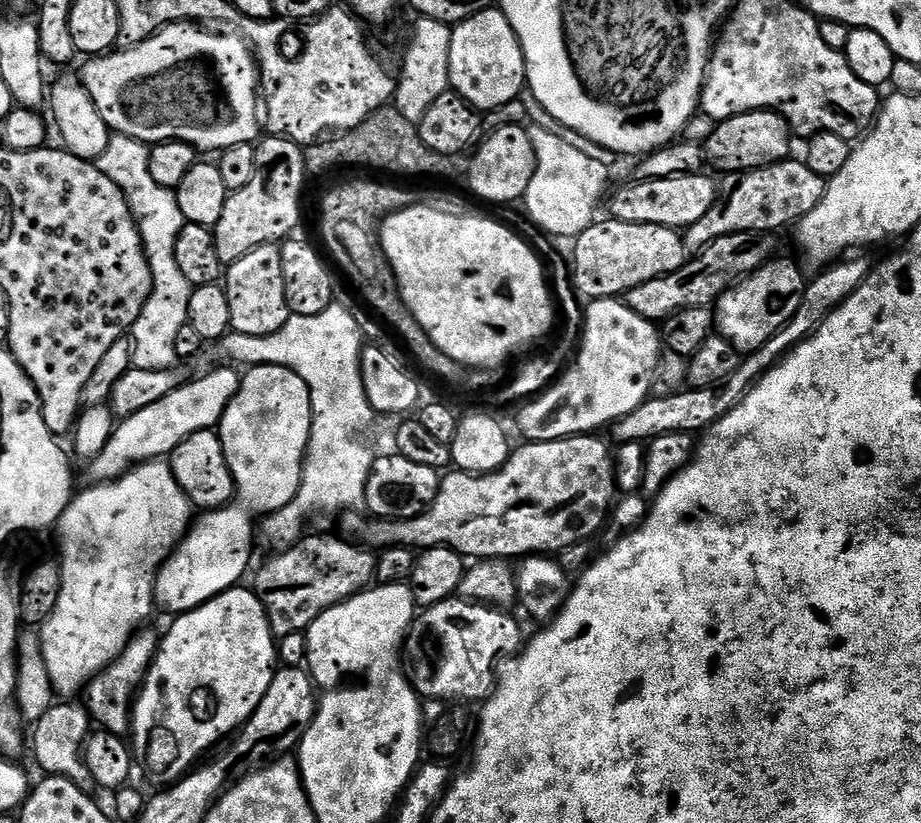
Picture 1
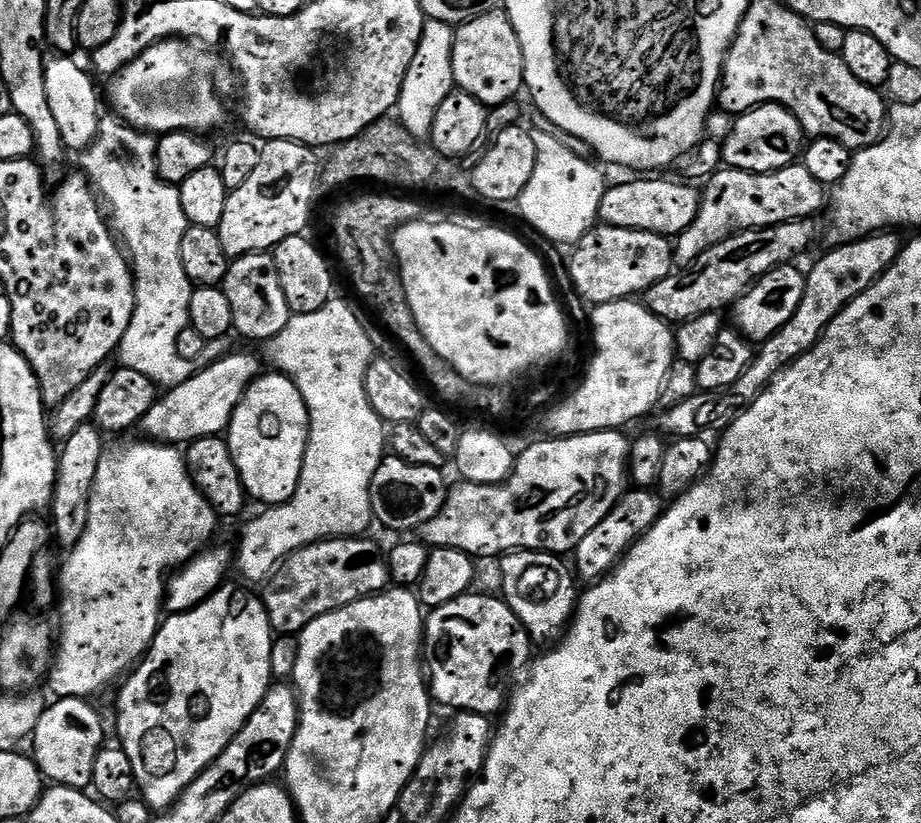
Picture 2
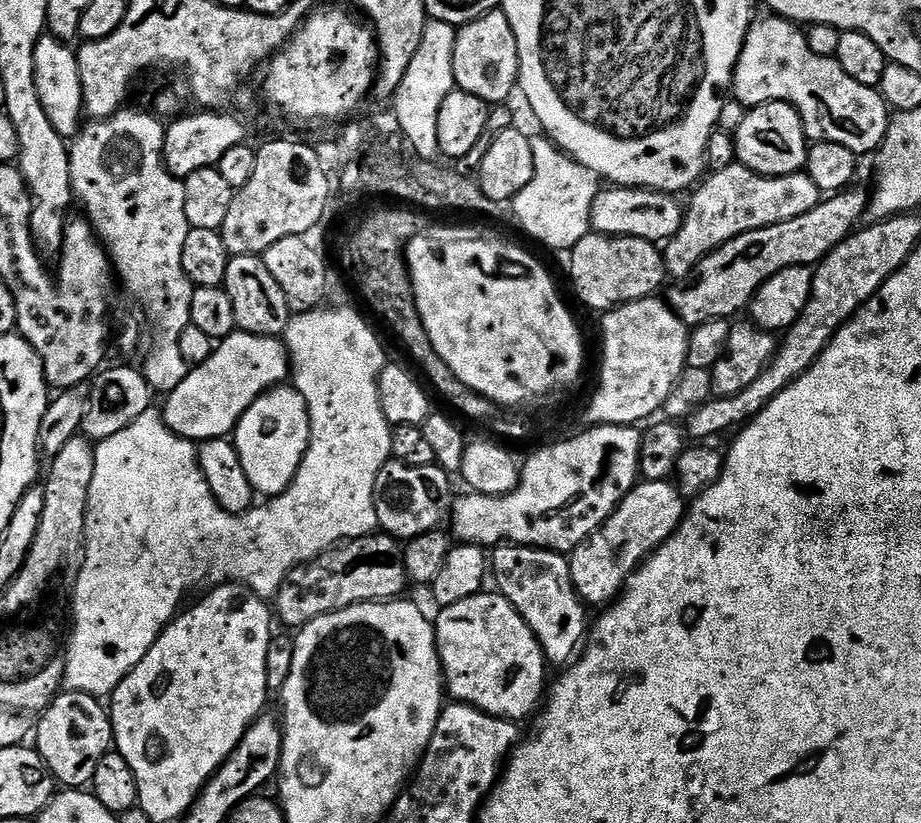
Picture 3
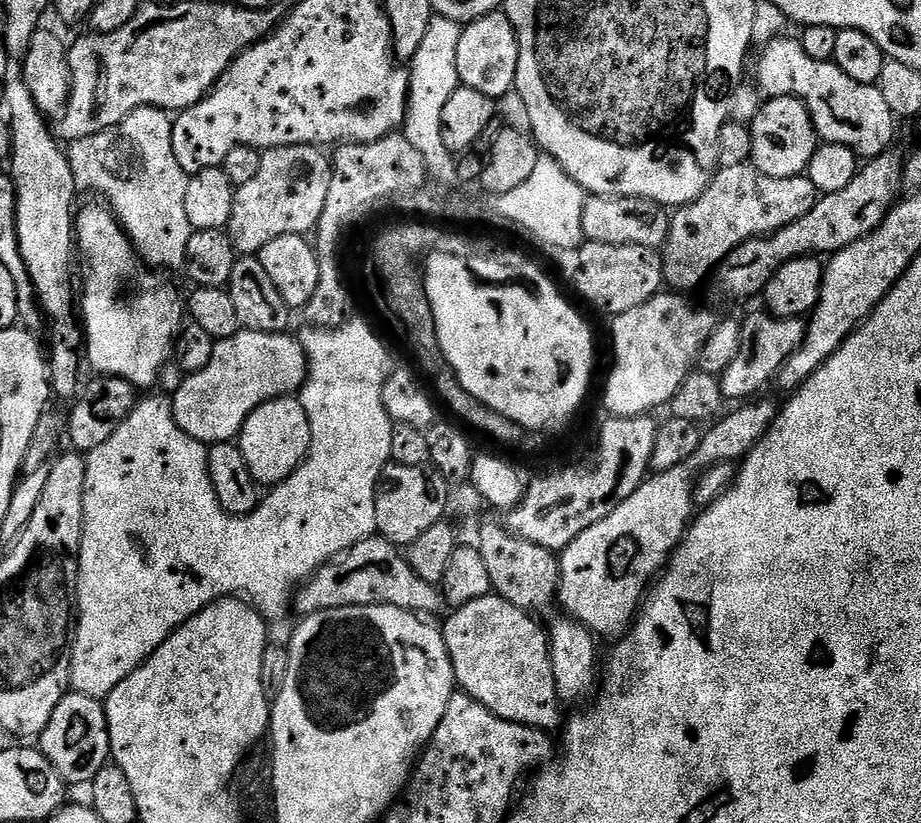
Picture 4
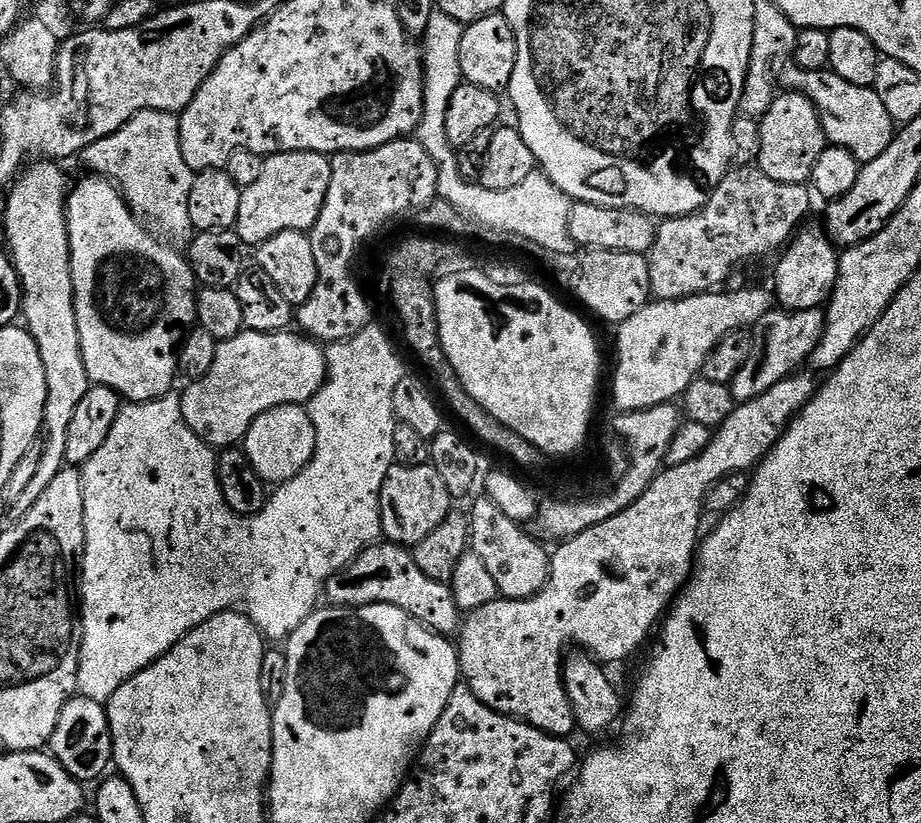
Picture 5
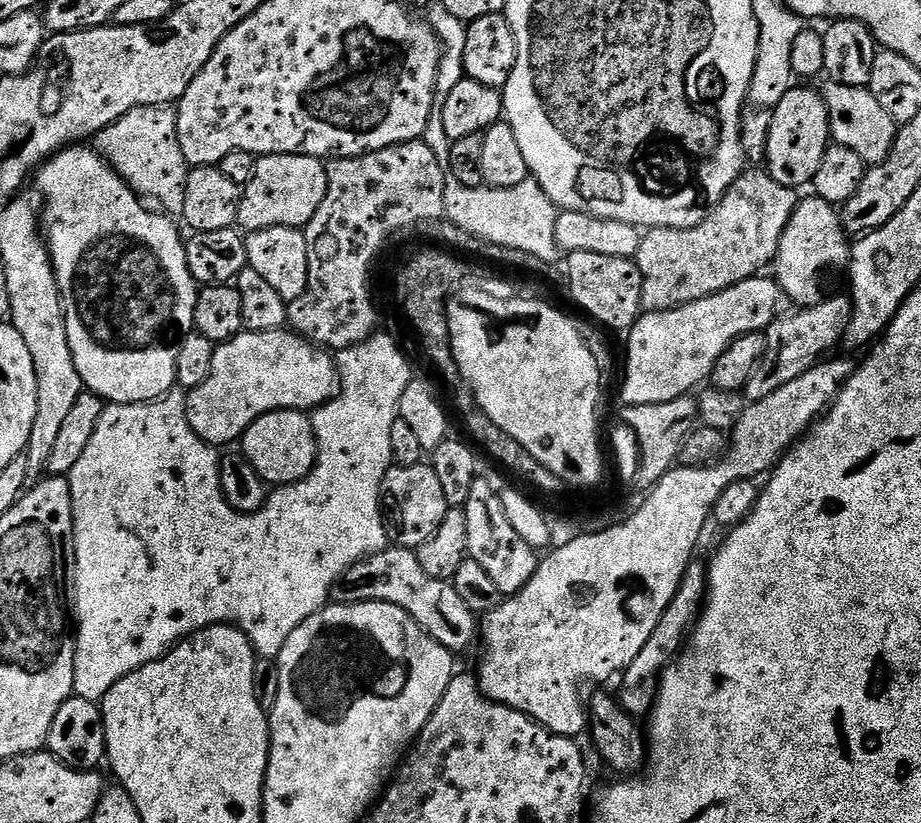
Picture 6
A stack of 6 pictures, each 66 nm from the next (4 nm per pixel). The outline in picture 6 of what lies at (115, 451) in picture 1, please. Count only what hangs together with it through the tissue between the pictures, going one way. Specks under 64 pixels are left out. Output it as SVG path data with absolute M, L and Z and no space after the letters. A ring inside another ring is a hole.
M244 330L232 340L217 343L210 378L206 378L202 386L187 393L188 421L207 444L221 446L220 444L232 444L235 440L237 443L243 437L244 431L260 416L265 416L268 412L279 412L282 408L315 410L332 399L337 391L338 369L335 359L327 351L317 348L315 344L309 344L303 336L297 336L291 330Z

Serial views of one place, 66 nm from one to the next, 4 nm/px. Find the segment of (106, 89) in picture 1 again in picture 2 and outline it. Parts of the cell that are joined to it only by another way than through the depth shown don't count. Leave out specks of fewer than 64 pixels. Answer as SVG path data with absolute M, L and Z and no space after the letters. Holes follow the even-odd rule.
M173 38L147 48L144 53L111 77L108 96L117 117L141 132L208 134L220 128L228 112L212 89L216 60L207 47L184 38Z

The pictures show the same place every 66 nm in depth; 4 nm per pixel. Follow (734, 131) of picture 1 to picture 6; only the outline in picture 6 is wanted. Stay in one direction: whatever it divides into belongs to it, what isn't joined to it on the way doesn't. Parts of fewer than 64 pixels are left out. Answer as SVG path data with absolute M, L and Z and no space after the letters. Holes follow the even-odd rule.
M793 86L790 94L778 102L772 111L770 128L770 146L766 171L774 178L774 182L782 182L782 186L790 186L797 190L811 185L818 174L818 166L822 166L822 158L826 154L832 134L828 121L828 104L819 91L812 86Z

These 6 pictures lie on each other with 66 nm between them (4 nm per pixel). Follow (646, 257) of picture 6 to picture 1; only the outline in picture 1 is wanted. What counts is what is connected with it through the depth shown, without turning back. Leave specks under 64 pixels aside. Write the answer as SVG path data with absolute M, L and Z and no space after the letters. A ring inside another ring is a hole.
M803 159L780 160L765 168L752 168L748 172L734 172L719 181L716 200L706 210L706 215L698 218L683 233L685 253L701 252L707 244L735 232L775 233L775 228L795 225L803 216L810 214L818 202L822 202L825 177L814 174Z

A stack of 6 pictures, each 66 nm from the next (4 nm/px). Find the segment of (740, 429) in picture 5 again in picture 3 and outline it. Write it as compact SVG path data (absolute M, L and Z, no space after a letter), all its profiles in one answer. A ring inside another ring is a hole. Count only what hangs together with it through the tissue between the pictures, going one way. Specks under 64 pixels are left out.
M668 480L637 483L612 517L571 553L572 585L576 595L588 606L611 605L623 593L636 569L678 531L685 511L685 497L675 483ZM482 590L476 596L462 598L462 602L454 602L448 608L440 608L440 617L435 617L436 649L444 666L446 692L453 701L472 704L478 710L500 720L521 722L527 716L534 715L536 707L537 712L541 707L546 696L546 685L549 683L550 665L544 659L544 651L534 630L530 630L522 614L518 614L518 610L514 610L511 602L501 596L499 591L488 591Z

